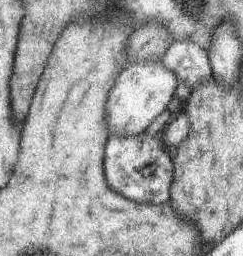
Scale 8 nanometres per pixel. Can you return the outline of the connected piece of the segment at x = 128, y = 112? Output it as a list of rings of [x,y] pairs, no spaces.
[[[135,61],[124,66],[119,73],[109,97],[107,97],[107,123],[109,135],[133,137],[143,133],[163,111],[175,96],[177,76],[169,71],[162,61]]]

